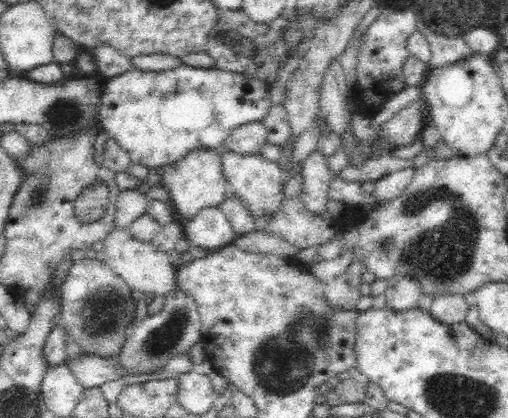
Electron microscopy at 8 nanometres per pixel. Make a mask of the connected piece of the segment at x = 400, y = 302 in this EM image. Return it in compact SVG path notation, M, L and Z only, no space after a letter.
M397 275L386 281L386 307L391 310L409 310L417 306L419 298L423 296L419 283L414 278Z

